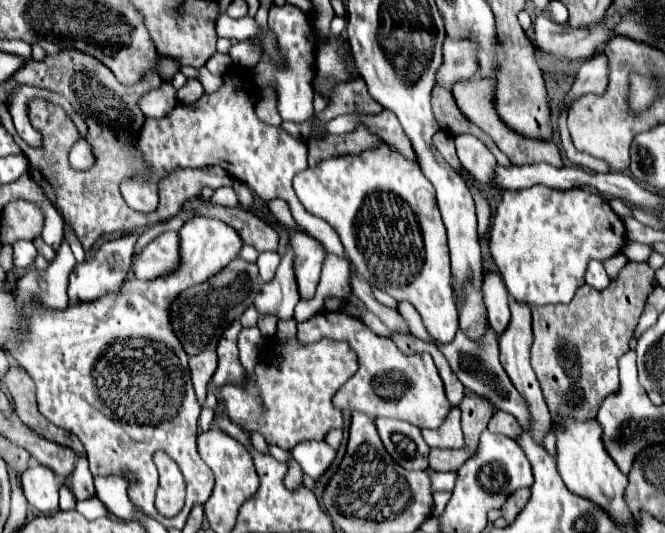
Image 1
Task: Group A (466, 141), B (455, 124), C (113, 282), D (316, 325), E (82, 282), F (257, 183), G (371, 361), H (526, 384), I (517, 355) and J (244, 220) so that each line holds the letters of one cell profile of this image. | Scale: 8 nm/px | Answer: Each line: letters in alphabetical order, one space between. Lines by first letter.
A
B
C E
D G
F
H I
J

